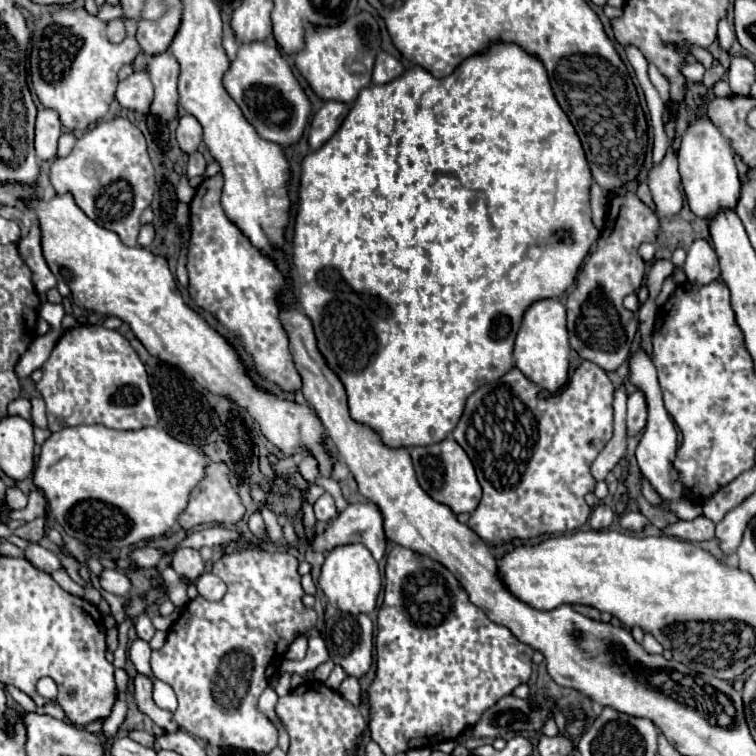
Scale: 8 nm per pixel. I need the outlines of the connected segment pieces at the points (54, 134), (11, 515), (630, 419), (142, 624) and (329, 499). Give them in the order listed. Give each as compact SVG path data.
M40 107L36 117L36 155L40 161L48 161L56 157L58 137L62 133L62 123L56 111Z
M32 491L28 495L28 507L26 509L20 509L20 511L8 511L4 513L8 519L20 519L20 521L34 521L36 517L44 515L46 511L46 501L44 501L44 495L40 491Z
M642 391L630 393L628 395L628 417L626 417L628 435L636 435L644 427L646 413L648 413L648 405L646 405L644 393Z
M142 613L142 615L138 617L138 621L136 621L136 635L138 635L140 639L144 639L144 641L150 641L150 639L154 637L154 633L156 633L156 629L154 629L150 617L148 617L146 613Z
M324 493L316 503L314 503L314 513L318 521L330 521L338 515L336 505L334 505L334 497L330 493Z

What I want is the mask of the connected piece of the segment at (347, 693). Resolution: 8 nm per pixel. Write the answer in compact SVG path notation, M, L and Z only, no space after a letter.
M346 677L346 679L342 681L342 685L340 685L338 691L340 691L340 695L342 695L348 703L352 703L354 707L360 707L360 703L362 703L362 689L360 689L358 679Z

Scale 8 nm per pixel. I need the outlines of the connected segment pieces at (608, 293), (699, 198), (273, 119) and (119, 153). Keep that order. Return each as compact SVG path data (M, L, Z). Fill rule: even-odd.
M630 191L614 195L608 217L610 227L602 229L596 249L582 265L576 289L568 295L566 311L572 349L604 371L616 371L628 359L632 341L638 333L638 319L632 311L622 307L622 299L642 285L646 273L646 263L638 255L638 245L644 241L654 243L660 225L658 217Z
M706 117L696 119L688 127L686 135L682 137L682 145L678 151L678 165L680 165L682 187L684 187L688 205L696 217L712 219L720 211L728 211L736 207L740 199L742 183L734 163L732 147Z
M262 41L240 45L236 61L230 63L230 69L224 75L224 87L262 139L272 141L282 149L288 149L302 139L310 121L312 103L296 81L280 49Z
M126 117L98 121L88 129L72 153L56 159L50 167L50 181L56 193L72 193L76 205L98 225L120 235L124 245L138 245L140 215L150 205L154 195L154 169L148 159L146 139L142 131Z

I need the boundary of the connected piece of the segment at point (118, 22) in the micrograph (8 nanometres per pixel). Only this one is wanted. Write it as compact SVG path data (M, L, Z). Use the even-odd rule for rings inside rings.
M114 19L114 21L108 21L108 39L112 43L120 43L124 39L126 31L124 31L124 19Z

